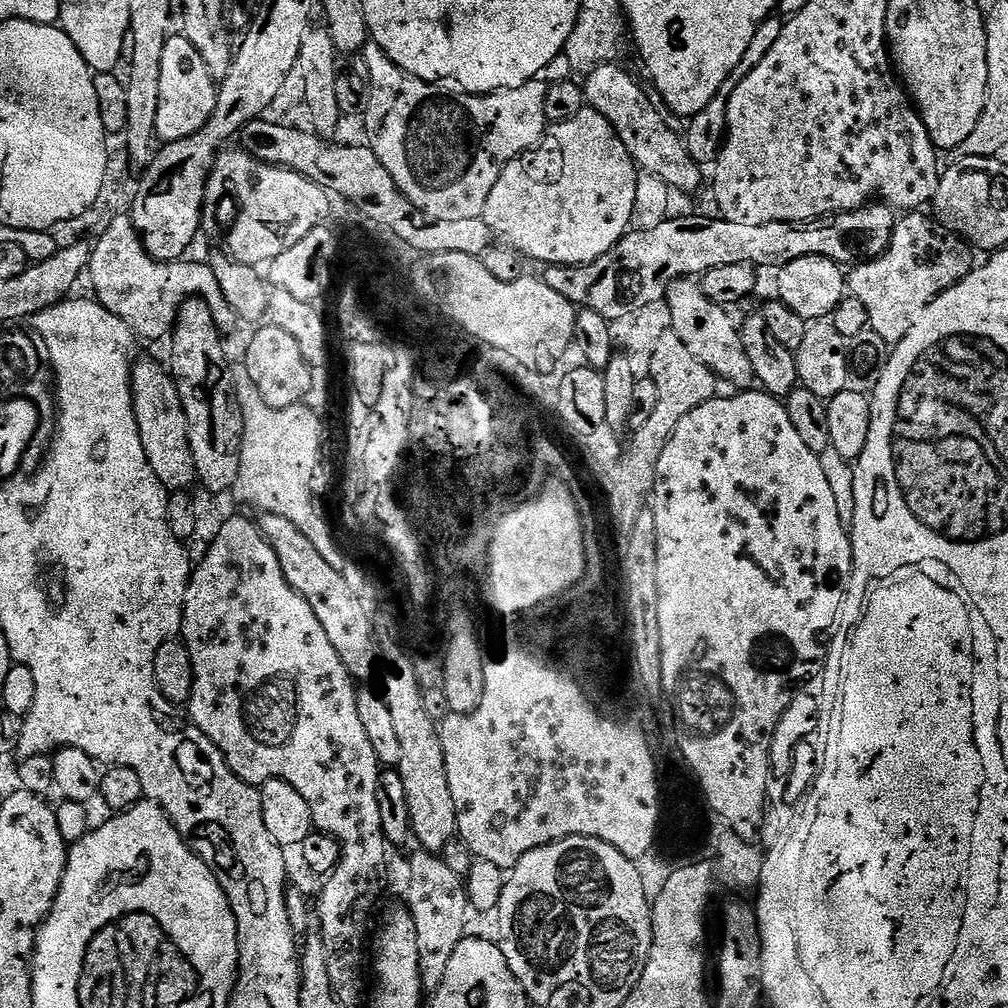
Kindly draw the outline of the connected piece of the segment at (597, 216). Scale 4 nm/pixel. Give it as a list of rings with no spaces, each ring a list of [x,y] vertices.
[[[585,106],[580,112],[574,114],[567,120],[557,120],[544,133],[543,139],[534,148],[529,148],[527,152],[515,160],[509,161],[501,170],[501,176],[494,184],[490,192],[490,198],[486,198],[483,220],[492,227],[493,233],[505,240],[503,243],[508,246],[514,244],[524,244],[528,236],[536,236],[536,260],[540,266],[550,264],[566,264],[575,266],[578,264],[592,264],[598,258],[602,258],[610,249],[615,248],[616,243],[626,235],[633,227],[632,215],[634,214],[636,183],[638,179],[638,165],[632,159],[626,146],[623,145],[622,138],[616,132],[614,125],[610,123],[600,112],[591,106]]]

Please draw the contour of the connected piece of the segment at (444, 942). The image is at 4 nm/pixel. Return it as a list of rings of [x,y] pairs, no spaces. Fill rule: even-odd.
[[[419,850],[410,862],[410,878],[406,890],[405,903],[412,917],[416,919],[416,937],[420,951],[420,970],[425,993],[434,994],[440,988],[440,980],[446,970],[446,960],[453,948],[457,948],[465,935],[460,925],[460,916],[470,912],[468,894],[465,885],[456,877],[455,872],[442,860],[426,850]]]

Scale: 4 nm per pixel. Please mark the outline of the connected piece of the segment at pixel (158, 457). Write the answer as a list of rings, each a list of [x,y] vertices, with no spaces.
[[[144,360],[132,366],[132,405],[138,422],[142,448],[154,474],[168,490],[188,488],[197,483],[196,467],[188,441],[188,419],[182,406],[180,390],[167,371]]]

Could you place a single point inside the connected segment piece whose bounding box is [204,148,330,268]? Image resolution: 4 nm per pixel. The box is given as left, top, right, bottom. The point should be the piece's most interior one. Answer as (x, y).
(279, 206)

